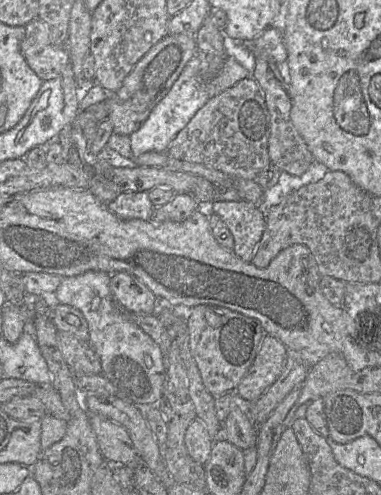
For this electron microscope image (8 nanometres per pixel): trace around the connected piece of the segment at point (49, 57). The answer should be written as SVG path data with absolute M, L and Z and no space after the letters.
M34 19L25 25L26 34L20 49L29 66L44 81L61 77L68 65L71 65L69 52L65 46L58 46L51 40L51 32L47 23Z

